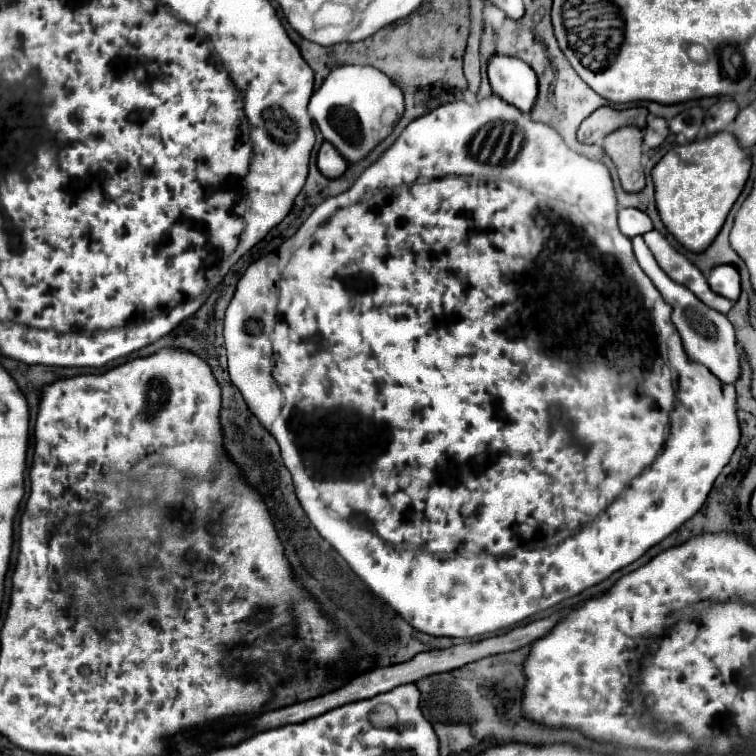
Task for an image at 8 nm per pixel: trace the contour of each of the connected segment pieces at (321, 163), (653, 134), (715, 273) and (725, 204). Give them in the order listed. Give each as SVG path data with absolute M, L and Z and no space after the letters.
M323 142L317 154L317 166L323 176L339 178L347 170L347 160L337 152L331 142Z
M651 118L647 122L647 128L645 128L645 148L657 148L669 134L669 128L667 128L667 120L663 118Z
M721 264L721 266L711 268L707 282L715 294L721 294L721 296L737 302L741 288L739 288L739 272L733 266Z
M719 132L713 136L699 140L693 140L691 144L683 144L683 146L673 146L653 168L651 176L655 182L655 200L657 200L657 210L659 216L663 220L663 224L667 226L667 230L675 236L675 240L679 244L683 244L687 250L691 252L703 252L719 234L731 206L735 204L735 200L739 198L739 194L743 192L743 186L749 178L751 172L751 156L749 150L745 150L743 146L739 146L739 142L735 142L735 136L731 132Z

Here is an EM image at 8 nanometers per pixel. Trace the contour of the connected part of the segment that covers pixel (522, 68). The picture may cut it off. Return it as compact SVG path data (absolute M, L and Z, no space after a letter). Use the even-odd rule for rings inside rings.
M495 52L487 64L487 76L499 98L517 106L521 112L531 110L537 98L537 76L527 62Z

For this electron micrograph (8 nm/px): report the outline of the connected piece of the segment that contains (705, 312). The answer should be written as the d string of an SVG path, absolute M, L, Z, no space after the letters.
M637 236L633 240L633 250L635 250L635 256L639 260L639 266L643 266L643 270L647 272L647 276L655 284L655 288L671 304L671 308L673 308L671 320L673 320L677 332L681 334L681 340L683 340L683 346L685 346L685 352L689 354L689 358L707 366L719 380L733 384L739 378L741 368L739 368L739 352L737 352L737 344L735 344L735 330L733 330L731 322L727 320L727 316L717 312L717 310L707 308L691 290L687 290L683 284L673 282L659 268L659 264L655 262L651 250L647 248L647 244L643 242L641 236Z

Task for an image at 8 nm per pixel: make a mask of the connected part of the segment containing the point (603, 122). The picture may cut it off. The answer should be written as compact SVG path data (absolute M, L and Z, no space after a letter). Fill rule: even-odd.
M601 106L599 110L591 112L579 126L577 138L579 142L591 144L599 142L607 134L615 132L623 126L637 126L645 128L647 122L647 110L645 108L627 108L627 110L615 110L609 106Z

